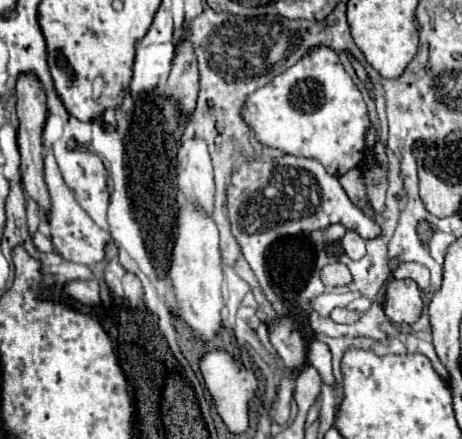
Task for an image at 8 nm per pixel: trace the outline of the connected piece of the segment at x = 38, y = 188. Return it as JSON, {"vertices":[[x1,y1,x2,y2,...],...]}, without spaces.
{"vertices":[[20,76,16,84,16,96,18,96,18,118,20,118,20,130,18,130,18,148,20,148,20,172,22,172,22,184,28,194,38,204,38,210,44,212,46,216,50,214,50,198,48,198,48,188,44,184,44,174,42,174,42,160,44,160,44,148,42,148,42,122,46,116,46,94,44,88,40,86,38,78,34,76]]}

